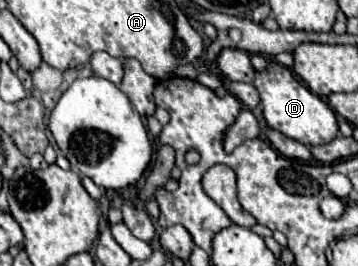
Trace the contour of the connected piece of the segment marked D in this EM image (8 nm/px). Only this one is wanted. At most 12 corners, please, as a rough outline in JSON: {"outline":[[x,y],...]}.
{"outline":[[288,67],[252,85],[268,127],[310,147],[338,135],[336,113]]}

